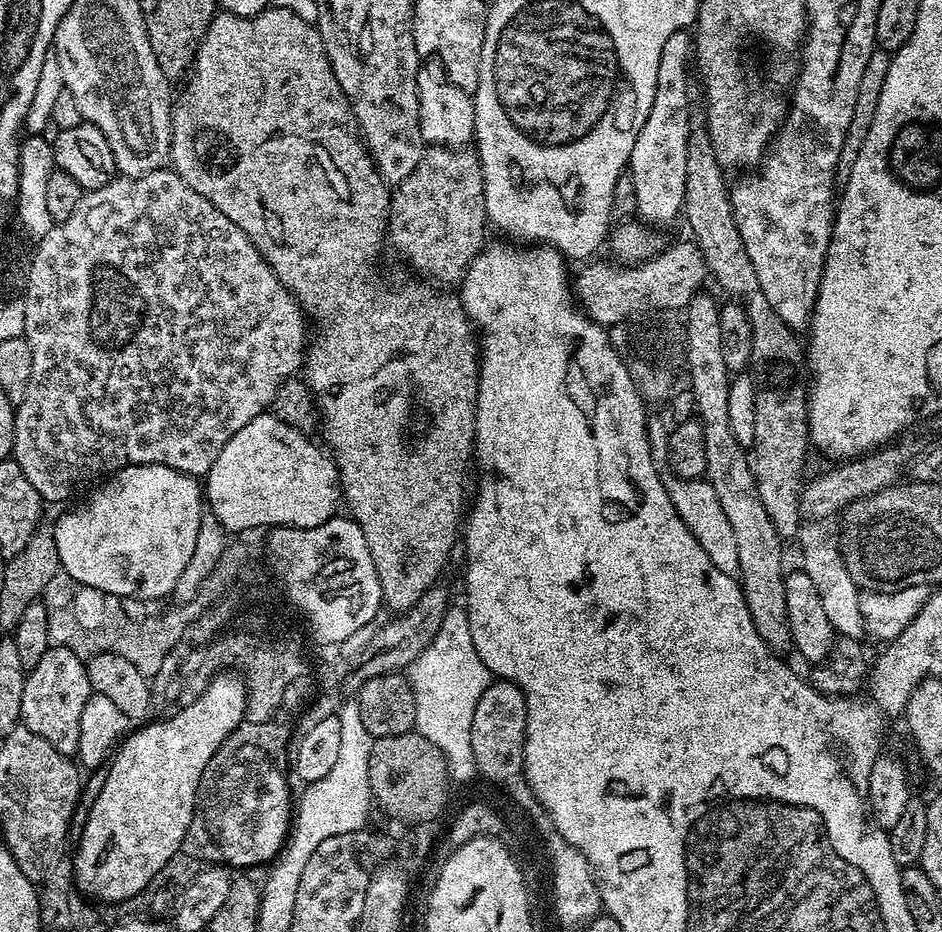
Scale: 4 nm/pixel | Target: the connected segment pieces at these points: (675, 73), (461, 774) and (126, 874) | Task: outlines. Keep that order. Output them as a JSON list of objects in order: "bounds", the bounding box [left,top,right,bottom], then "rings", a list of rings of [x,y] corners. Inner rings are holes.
[{"bounds":[627,30,694,226],"rings":[[[681,30],[679,32],[675,32],[674,34],[670,34],[666,38],[666,42],[662,46],[662,58],[658,58],[658,82],[654,86],[654,102],[650,102],[650,114],[646,114],[646,122],[642,126],[642,130],[638,130],[638,138],[634,141],[634,150],[630,150],[630,158],[628,159],[628,166],[627,171],[630,173],[632,181],[634,182],[634,194],[638,198],[638,206],[636,207],[639,219],[643,221],[643,223],[649,225],[649,226],[660,226],[656,224],[668,224],[671,222],[672,219],[679,217],[681,213],[684,211],[684,195],[686,194],[686,166],[687,166],[687,140],[688,140],[688,134],[691,130],[691,116],[693,114],[693,109],[691,107],[688,108],[688,64],[690,68],[690,61],[693,59],[694,56],[694,40],[691,35],[687,31]]]},{"bounds":[410,607,493,785],"rings":[[[449,607],[442,618],[442,626],[434,642],[430,642],[430,646],[426,646],[426,650],[422,650],[422,654],[418,654],[418,658],[412,664],[410,681],[416,703],[415,731],[434,742],[438,750],[442,750],[442,754],[448,760],[448,775],[453,785],[468,784],[472,779],[477,779],[474,746],[470,746],[470,726],[474,722],[474,706],[478,706],[478,698],[482,698],[493,679],[492,671],[484,665],[482,658],[478,658],[478,650],[474,650],[474,638],[470,638],[467,611],[463,607]]]},{"bounds":[72,674,245,906],"rings":[[[224,674],[214,675],[205,691],[192,704],[183,705],[179,709],[181,712],[174,713],[169,720],[145,723],[140,726],[145,728],[140,728],[137,732],[135,729],[115,749],[103,773],[104,785],[97,790],[96,797],[88,808],[80,841],[74,847],[72,860],[75,887],[85,897],[96,902],[101,900],[99,903],[105,906],[141,895],[159,877],[171,856],[183,849],[186,830],[194,814],[200,775],[216,759],[220,749],[224,747],[225,738],[239,724],[245,723],[245,681],[236,674],[222,675]]]}]

